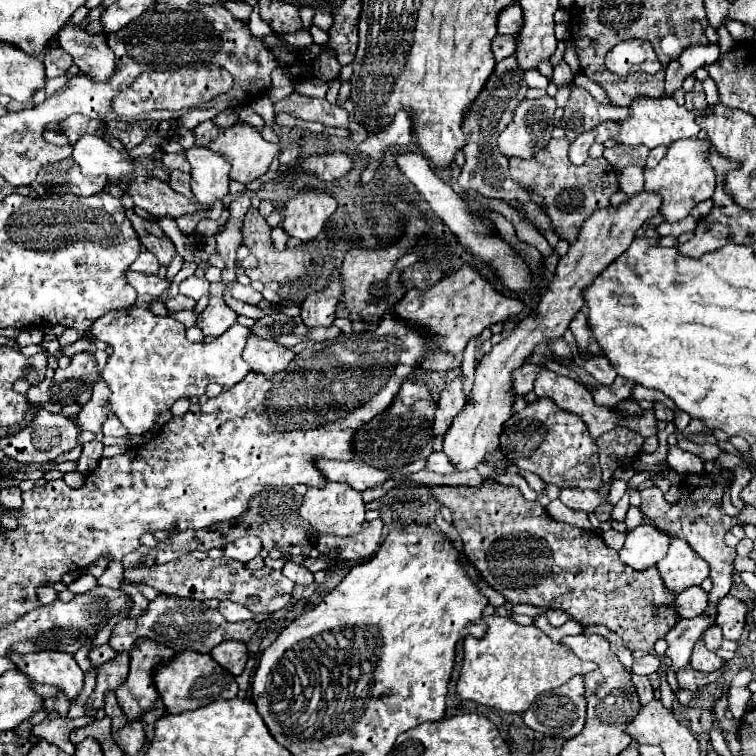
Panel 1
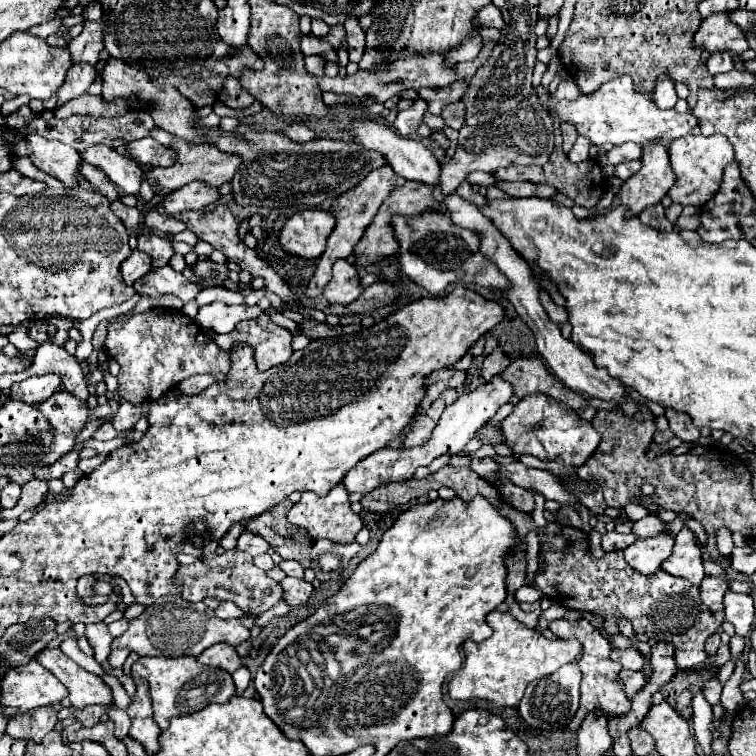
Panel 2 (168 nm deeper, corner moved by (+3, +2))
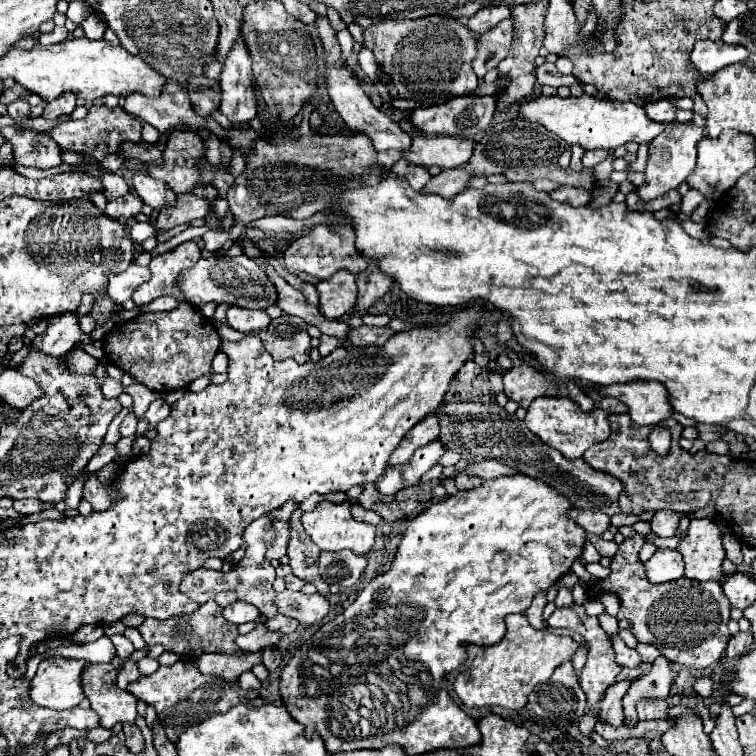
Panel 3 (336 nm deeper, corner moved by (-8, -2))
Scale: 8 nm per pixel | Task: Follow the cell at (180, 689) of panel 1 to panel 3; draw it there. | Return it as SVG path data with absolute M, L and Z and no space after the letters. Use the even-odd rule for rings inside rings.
M179 659L177 663L173 663L171 667L159 667L153 675L149 677L139 677L137 681L129 683L127 691L131 695L135 695L137 699L143 699L145 703L153 705L157 709L157 717L159 723L163 725L167 737L175 743L179 733L185 731L189 725L201 723L203 719L215 715L215 713L223 713L243 701L253 701L255 697L259 697L259 691L255 689L241 689L239 683L229 683L221 677L213 677L213 675L203 675L193 659Z

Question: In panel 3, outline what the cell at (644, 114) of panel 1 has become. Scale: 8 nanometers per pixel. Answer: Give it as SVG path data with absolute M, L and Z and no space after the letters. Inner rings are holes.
M539 95L527 103L523 103L519 107L519 115L525 117L527 121L535 123L535 125L543 125L547 127L549 131L553 131L555 135L559 135L561 139L567 141L567 145L581 145L585 149L597 149L597 147L605 147L605 149L617 149L619 145L625 145L629 141L635 141L635 143L651 143L661 131L665 131L669 125L673 125L675 121L671 123L657 123L657 121L651 121L647 115L645 115L645 109L635 105L633 101L617 101L617 99L603 99L603 97L593 97L593 95L581 95L581 97L559 97L559 95L553 95L553 97L545 97L545 95Z

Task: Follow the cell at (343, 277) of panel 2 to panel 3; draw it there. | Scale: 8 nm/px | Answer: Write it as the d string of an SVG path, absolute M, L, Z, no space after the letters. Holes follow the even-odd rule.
M339 269L331 279L317 283L319 291L319 311L329 319L339 319L357 301L355 277L347 269Z

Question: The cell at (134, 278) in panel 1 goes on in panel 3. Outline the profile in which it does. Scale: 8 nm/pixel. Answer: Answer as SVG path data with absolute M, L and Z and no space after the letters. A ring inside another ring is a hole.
M221 255L221 257L199 259L197 265L185 269L177 277L177 287L183 293L183 297L193 305L205 305L205 303L213 301L213 303L265 309L265 307L277 303L275 287L271 287L271 281L263 273L263 269L245 255L237 255L237 257Z

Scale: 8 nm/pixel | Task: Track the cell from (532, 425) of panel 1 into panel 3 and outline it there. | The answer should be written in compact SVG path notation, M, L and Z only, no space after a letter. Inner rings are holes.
M539 397L539 399L535 399L529 405L529 409L527 409L525 425L545 445L557 449L567 459L579 459L579 457L583 457L583 453L591 445L605 441L609 437L609 433L611 433L609 421L607 421L607 413L603 413L603 409L593 409L591 413L583 413L579 409L579 405L575 405L567 397Z

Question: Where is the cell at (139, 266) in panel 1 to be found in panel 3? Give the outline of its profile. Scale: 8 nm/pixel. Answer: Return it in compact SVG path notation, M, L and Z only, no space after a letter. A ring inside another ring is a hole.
M131 265L131 269L127 269L123 273L115 273L115 277L111 277L111 281L109 281L111 299L125 303L127 299L131 299L133 291L149 279L151 279L149 267L141 267L141 265Z

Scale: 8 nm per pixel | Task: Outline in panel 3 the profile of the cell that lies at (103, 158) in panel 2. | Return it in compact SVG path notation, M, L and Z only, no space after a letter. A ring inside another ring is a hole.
M137 171L133 173L133 191L143 199L143 203L151 205L153 209L161 209L167 203L175 203L175 193L163 181L151 177L149 173Z

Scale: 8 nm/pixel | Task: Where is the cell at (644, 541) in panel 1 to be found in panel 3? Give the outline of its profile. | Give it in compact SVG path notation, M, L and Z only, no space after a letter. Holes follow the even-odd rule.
M657 549L651 559L645 561L647 579L651 583L665 583L683 577L683 557L677 549Z

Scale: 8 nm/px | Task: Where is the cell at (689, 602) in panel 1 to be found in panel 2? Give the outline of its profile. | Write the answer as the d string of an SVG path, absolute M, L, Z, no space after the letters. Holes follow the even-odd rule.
M706 577L700 585L700 597L702 601L710 607L710 611L714 613L722 613L724 611L724 593L730 591L730 583L726 579L720 579L720 577Z

